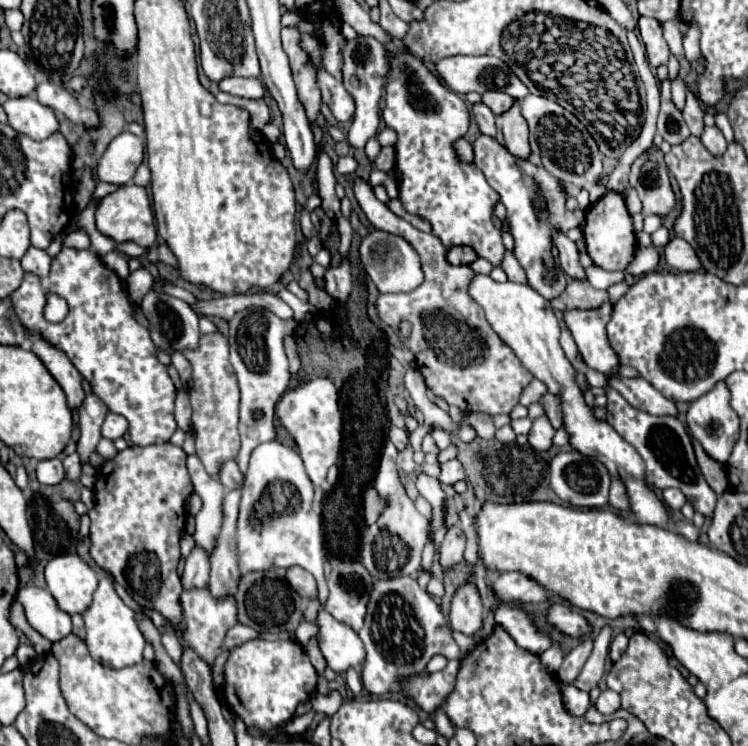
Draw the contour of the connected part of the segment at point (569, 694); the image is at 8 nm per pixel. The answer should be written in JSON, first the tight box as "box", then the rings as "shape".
{"box":[562,684,590,716],"shape":[[[564,684],[562,698],[564,698],[566,710],[568,710],[570,714],[574,714],[574,716],[584,716],[584,714],[586,714],[590,696],[588,696],[584,690],[578,690],[578,688],[572,686],[572,684]]]}

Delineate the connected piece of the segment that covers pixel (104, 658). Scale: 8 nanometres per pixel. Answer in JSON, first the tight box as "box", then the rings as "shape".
{"box":[82,578,146,670],"shape":[[[110,578],[100,580],[98,590],[94,592],[94,600],[82,618],[84,618],[84,626],[86,626],[86,646],[90,650],[90,656],[96,662],[102,662],[104,666],[110,666],[114,670],[142,662],[142,650],[144,650],[146,640],[136,624],[134,610],[128,608],[120,600],[120,596],[114,592]]]}

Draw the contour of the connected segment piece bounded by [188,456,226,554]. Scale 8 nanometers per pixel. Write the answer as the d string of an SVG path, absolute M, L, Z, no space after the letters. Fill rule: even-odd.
M188 456L188 472L194 492L202 498L202 510L196 514L194 540L210 554L216 542L216 534L222 526L222 498L226 488L204 470L198 456Z

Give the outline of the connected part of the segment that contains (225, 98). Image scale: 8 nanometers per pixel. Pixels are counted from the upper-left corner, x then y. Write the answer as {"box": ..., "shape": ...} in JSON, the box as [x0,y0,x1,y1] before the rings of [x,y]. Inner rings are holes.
{"box":[216,92,270,130],"shape":[[[218,92],[216,94],[218,102],[222,104],[236,104],[240,108],[246,108],[250,112],[250,122],[252,122],[252,128],[256,130],[262,130],[264,124],[268,124],[268,116],[270,116],[270,110],[266,106],[266,102],[260,98],[260,100],[244,100],[240,96],[232,96],[232,94],[226,94],[226,92]]]}

